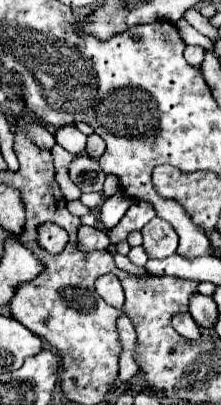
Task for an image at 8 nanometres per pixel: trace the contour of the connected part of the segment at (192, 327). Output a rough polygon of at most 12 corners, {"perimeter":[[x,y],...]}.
{"perimeter":[[177,313],[171,325],[179,335],[197,339],[199,325],[189,313]]}

